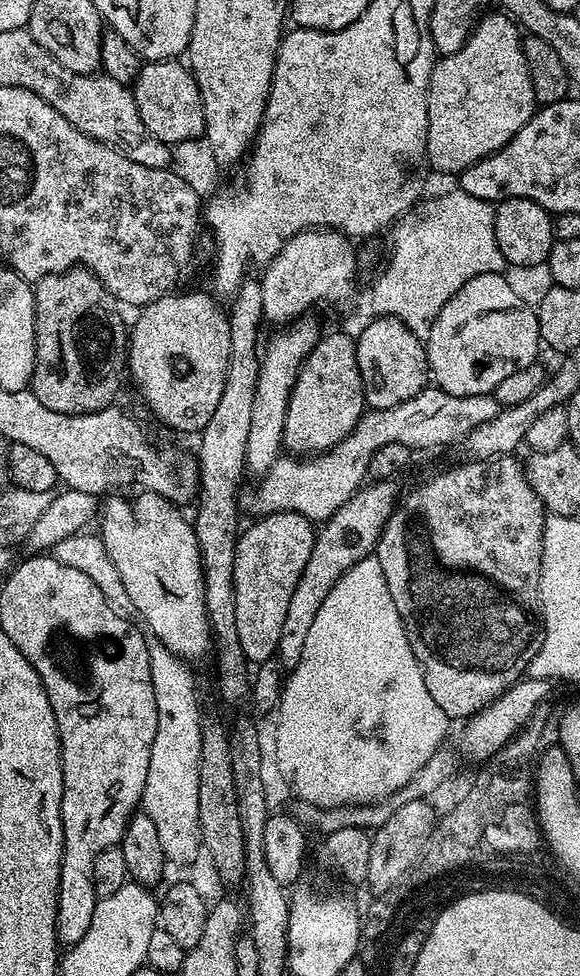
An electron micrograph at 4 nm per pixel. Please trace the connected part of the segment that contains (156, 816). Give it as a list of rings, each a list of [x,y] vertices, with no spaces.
[[[155,638],[148,640],[148,653],[154,706],[158,706],[158,730],[154,734],[154,746],[150,746],[150,770],[146,770],[142,811],[154,822],[165,857],[171,863],[184,864],[195,859],[202,848],[198,816],[202,710],[196,697],[196,680],[184,657],[166,650]]]

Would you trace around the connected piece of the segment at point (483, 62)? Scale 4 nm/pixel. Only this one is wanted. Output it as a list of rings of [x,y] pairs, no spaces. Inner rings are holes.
[[[495,11],[481,15],[462,50],[449,56],[440,56],[432,66],[428,87],[428,162],[435,171],[437,168],[440,172],[459,174],[482,158],[494,154],[506,146],[506,142],[510,142],[510,138],[514,138],[514,134],[518,134],[526,122],[530,122],[538,107],[521,29],[507,11]]]

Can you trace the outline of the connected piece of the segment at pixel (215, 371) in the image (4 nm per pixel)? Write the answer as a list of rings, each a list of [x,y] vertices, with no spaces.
[[[180,292],[160,296],[152,304],[139,309],[136,325],[131,325],[128,338],[127,371],[144,395],[148,408],[168,428],[176,432],[203,432],[210,414],[222,398],[230,362],[230,326],[225,309],[220,309],[204,292]]]

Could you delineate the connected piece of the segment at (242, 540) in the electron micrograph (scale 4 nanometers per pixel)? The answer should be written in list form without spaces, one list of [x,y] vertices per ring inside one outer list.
[[[269,512],[256,519],[260,520],[254,521],[245,532],[243,529],[237,535],[234,550],[234,622],[238,626],[242,654],[253,665],[264,664],[276,656],[286,609],[290,607],[290,597],[294,595],[294,586],[298,586],[298,578],[302,578],[302,570],[306,570],[306,562],[310,562],[317,533],[313,521],[302,514]]]

